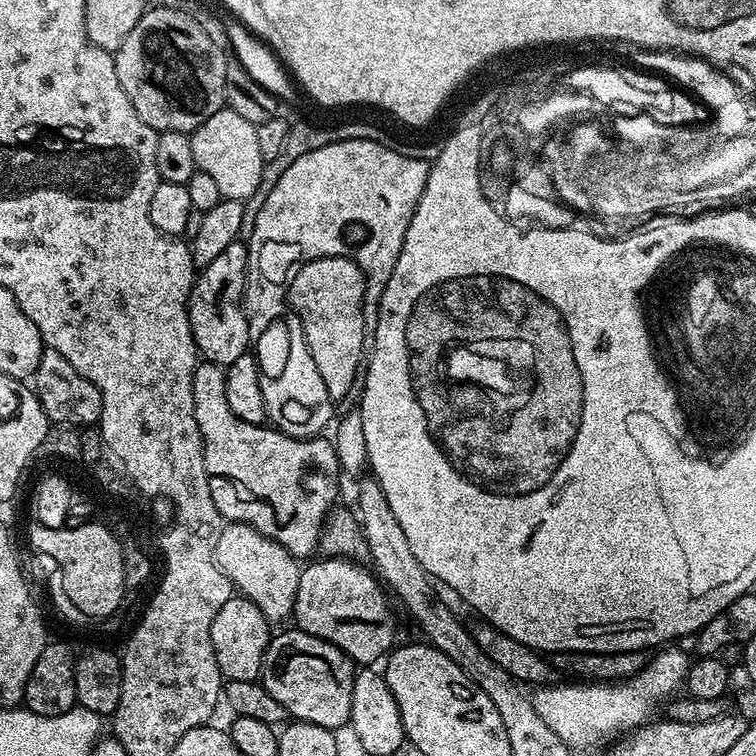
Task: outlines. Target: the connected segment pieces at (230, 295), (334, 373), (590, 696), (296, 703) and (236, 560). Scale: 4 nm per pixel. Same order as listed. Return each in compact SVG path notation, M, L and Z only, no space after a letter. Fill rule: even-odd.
M243 239L230 242L214 262L199 269L195 277L192 293L188 299L188 321L192 337L196 343L196 351L209 364L233 364L249 351L248 314L244 306L244 288L248 284L248 246Z
M348 254L343 256L327 256L326 258L318 258L317 260L306 262L302 266L302 270L298 270L298 274L294 278L294 282L288 286L287 301L294 309L296 315L300 318L300 328L302 331L304 331L304 341L308 344L310 358L314 358L314 366L318 366L318 374L322 374L322 382L326 382L328 397L330 397L333 402L347 401L347 395L349 393L350 386L353 385L354 374L357 373L358 366L365 363L366 360L366 348L364 352L364 331L366 331L366 325L364 323L365 287L366 281L364 278L364 271L359 268L358 265L356 265L356 261L353 260L351 255Z
M668 646L653 656L639 673L619 682L553 683L537 687L531 697L533 705L547 726L572 750L596 748L603 740L615 741L621 734L649 723L656 704L663 705L675 693L672 691L685 683L690 660L680 648Z
M299 630L291 631L277 636L275 633L269 639L264 655L263 686L277 702L282 702L293 721L340 730L350 721L357 665L338 646Z
M235 522L221 523L218 542L214 546L216 565L226 574L233 589L246 597L270 622L289 619L294 610L298 594L298 578L302 567L301 561L282 547L278 542L266 538L254 526Z

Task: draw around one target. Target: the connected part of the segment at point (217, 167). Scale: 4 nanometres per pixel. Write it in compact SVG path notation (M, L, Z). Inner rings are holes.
M225 106L218 109L214 114L210 114L210 118L206 118L206 122L194 129L190 135L194 146L196 167L199 171L210 174L210 178L214 178L214 182L218 182L221 197L226 200L242 201L251 198L254 192L258 190L265 163L262 158L262 149L258 147L256 125L246 122L246 118L241 118L240 115L234 114L234 110Z

